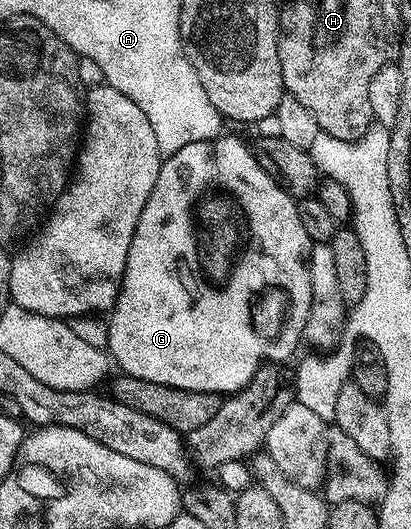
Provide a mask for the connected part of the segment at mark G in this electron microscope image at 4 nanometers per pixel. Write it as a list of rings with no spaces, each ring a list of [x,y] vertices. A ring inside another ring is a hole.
[[[221,135],[212,141],[199,141],[190,143],[182,147],[182,151],[167,154],[161,160],[158,179],[154,179],[154,191],[150,191],[150,199],[146,199],[146,207],[142,207],[142,215],[138,219],[138,227],[134,227],[134,239],[130,243],[130,251],[126,255],[126,267],[124,268],[124,278],[118,283],[120,293],[116,296],[116,304],[110,310],[108,322],[108,352],[115,364],[120,365],[125,374],[138,379],[146,379],[150,383],[162,383],[175,389],[188,389],[191,393],[219,393],[221,395],[231,395],[237,393],[239,389],[250,383],[250,379],[265,364],[266,359],[276,359],[272,357],[288,357],[304,341],[304,328],[306,319],[310,315],[310,271],[308,270],[308,257],[312,254],[314,242],[310,235],[306,235],[306,230],[302,228],[302,219],[298,219],[298,207],[296,201],[277,183],[268,172],[258,163],[255,152],[244,141],[239,141],[236,137]]]

